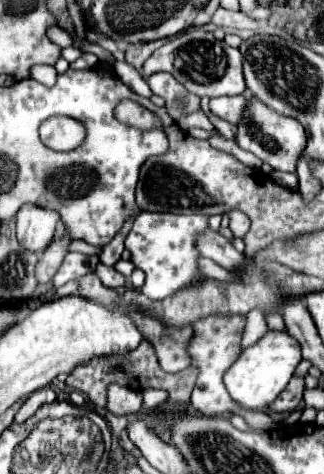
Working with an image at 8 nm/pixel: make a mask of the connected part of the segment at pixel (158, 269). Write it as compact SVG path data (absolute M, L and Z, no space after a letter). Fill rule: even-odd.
M142 212L134 220L130 232L126 234L124 246L132 254L132 262L138 270L146 274L142 292L150 300L164 300L182 288L198 286L206 276L202 274L196 250L196 240L200 232L208 230L206 214L174 214L174 212Z

